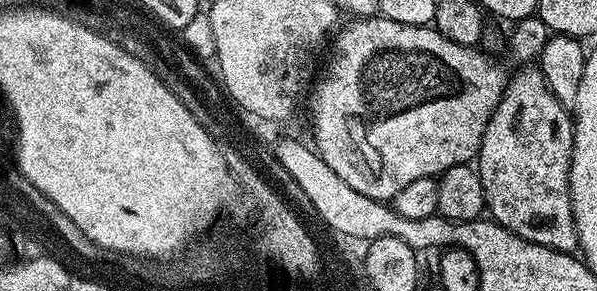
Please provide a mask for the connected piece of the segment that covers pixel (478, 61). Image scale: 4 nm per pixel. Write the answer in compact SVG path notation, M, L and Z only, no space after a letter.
M358 17L352 22L355 23L348 24L346 28L343 26L333 36L328 47L330 60L327 61L326 68L323 71L321 68L312 87L312 98L309 100L309 103L311 102L310 115L314 118L314 139L312 138L312 143L318 152L318 156L328 165L328 169L332 169L332 173L336 173L336 177L340 177L340 181L352 185L352 189L356 189L356 193L364 193L364 197L393 201L396 195L400 193L400 189L412 185L412 181L416 181L419 177L438 177L444 171L452 169L453 166L469 164L477 156L480 149L484 129L488 129L488 121L500 101L502 88L508 82L508 71L505 71L496 60L489 59L482 52L482 49L456 45L456 41L448 41L448 37L444 37L430 25L424 27L404 25L400 21L392 21L385 17Z

